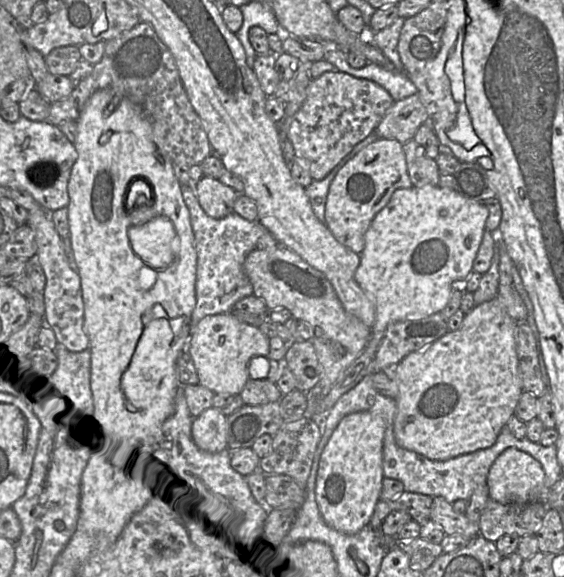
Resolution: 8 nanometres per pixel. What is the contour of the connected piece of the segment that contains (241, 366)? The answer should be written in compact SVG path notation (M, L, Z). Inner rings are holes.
M227 312L202 318L191 331L186 350L195 366L200 385L215 394L240 395L251 378L251 359L257 356L268 357L269 340L259 328L243 323Z

